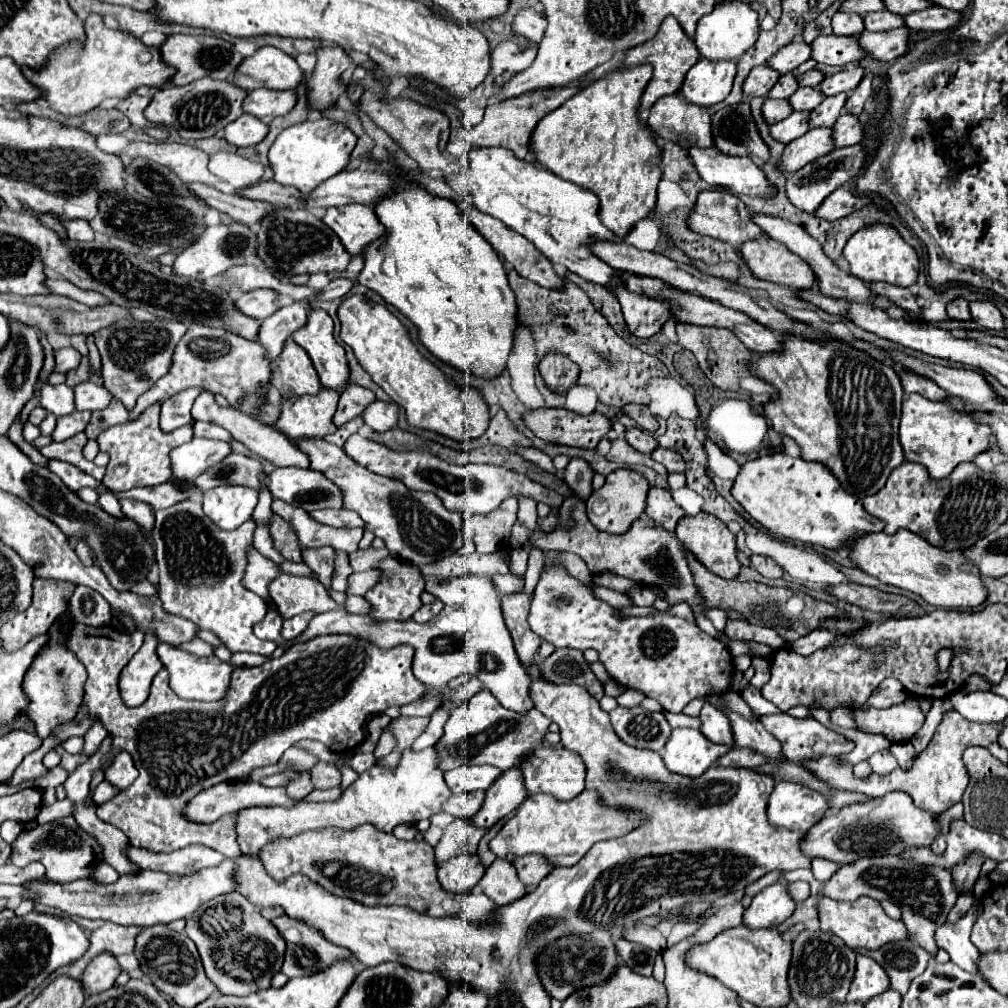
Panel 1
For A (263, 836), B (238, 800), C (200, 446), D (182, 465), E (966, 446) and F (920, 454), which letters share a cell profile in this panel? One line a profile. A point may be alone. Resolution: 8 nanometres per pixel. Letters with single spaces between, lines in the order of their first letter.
A
B
C D
E F

